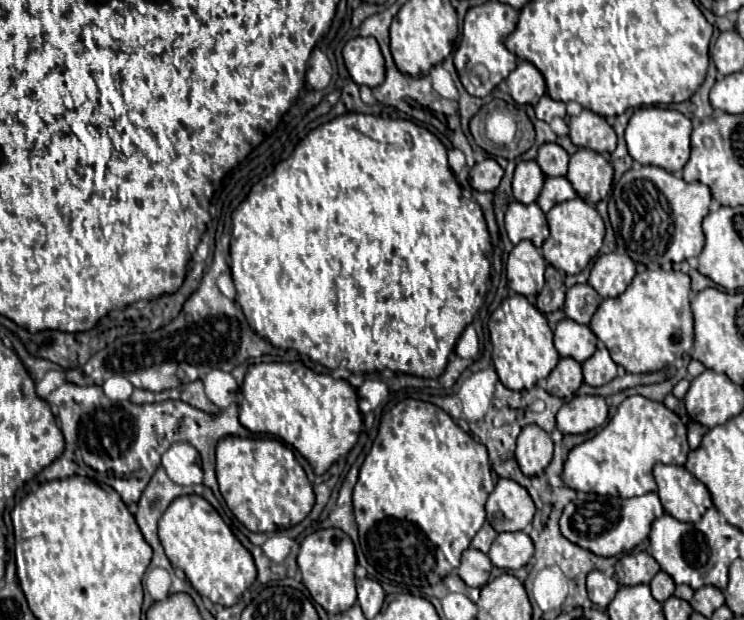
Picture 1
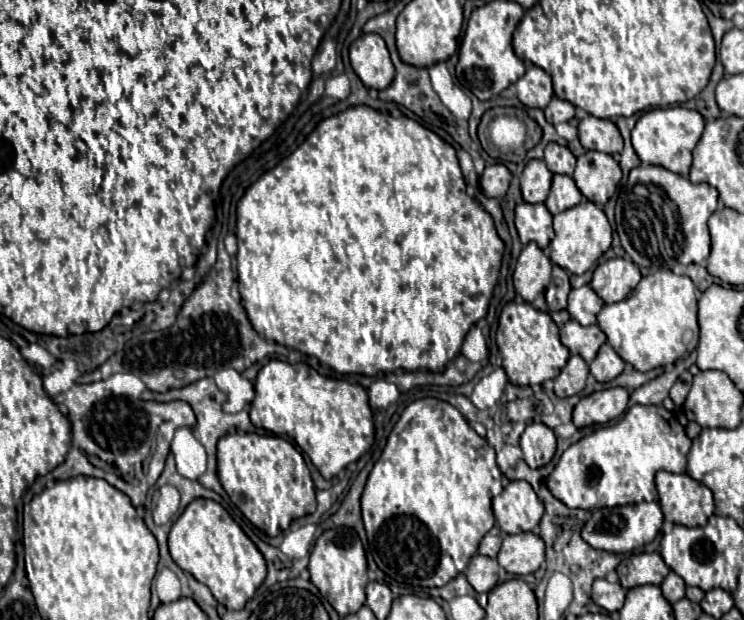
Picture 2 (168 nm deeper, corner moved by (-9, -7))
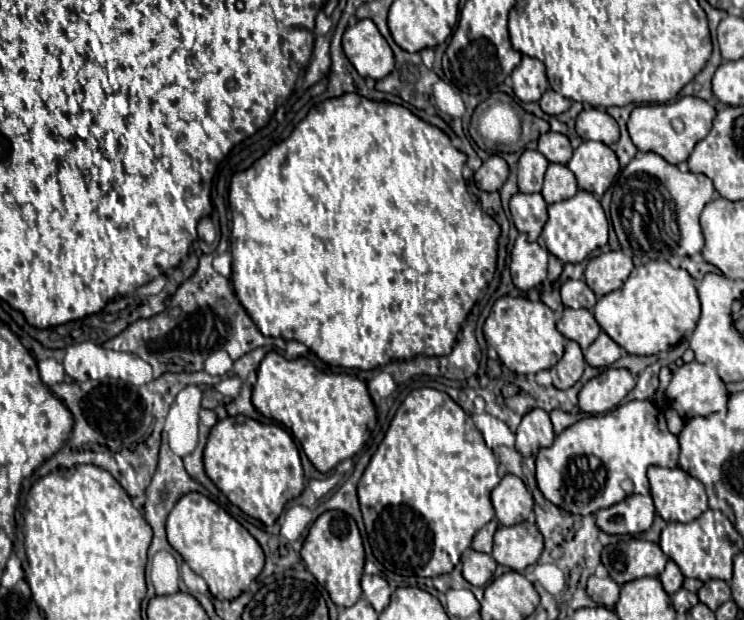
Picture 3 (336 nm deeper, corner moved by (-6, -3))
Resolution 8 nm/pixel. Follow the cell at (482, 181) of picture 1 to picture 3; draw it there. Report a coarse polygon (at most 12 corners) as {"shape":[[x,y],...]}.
{"shape":[[493,154],[475,172],[485,192],[495,192],[509,176],[509,166]]}

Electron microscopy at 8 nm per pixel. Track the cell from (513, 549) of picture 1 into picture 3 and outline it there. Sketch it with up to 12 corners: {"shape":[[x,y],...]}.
{"shape":[[531,522],[495,532],[491,556],[523,572],[539,560],[543,536]]}

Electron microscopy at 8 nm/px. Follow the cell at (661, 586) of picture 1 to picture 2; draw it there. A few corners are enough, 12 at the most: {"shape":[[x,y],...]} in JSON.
{"shape":[[674,572],[660,584],[670,604],[686,594],[686,584]]}

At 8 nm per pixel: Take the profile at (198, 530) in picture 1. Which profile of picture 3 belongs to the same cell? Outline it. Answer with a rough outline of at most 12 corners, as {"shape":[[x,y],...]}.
{"shape":[[189,492],[169,544],[217,600],[263,570],[259,542],[219,504]]}

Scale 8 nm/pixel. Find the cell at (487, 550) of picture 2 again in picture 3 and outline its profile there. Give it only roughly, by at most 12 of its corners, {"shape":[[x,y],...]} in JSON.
{"shape":[[495,522],[485,524],[473,538],[471,548],[491,554]]}

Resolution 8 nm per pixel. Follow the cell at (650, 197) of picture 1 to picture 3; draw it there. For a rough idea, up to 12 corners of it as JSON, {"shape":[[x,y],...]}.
{"shape":[[655,152],[613,184],[611,222],[631,256],[703,248],[715,188]]}

